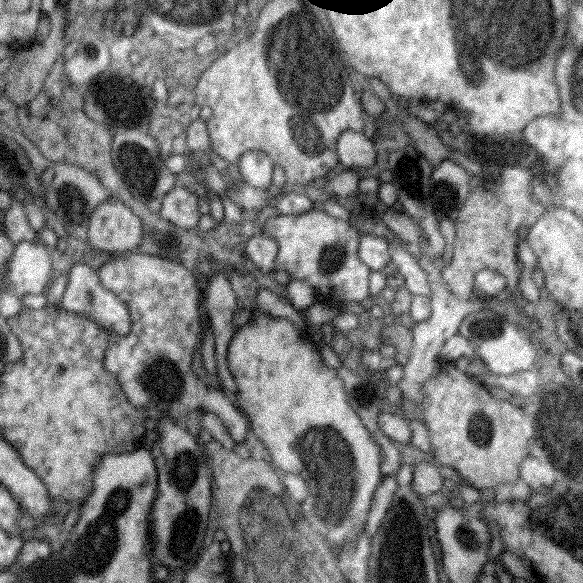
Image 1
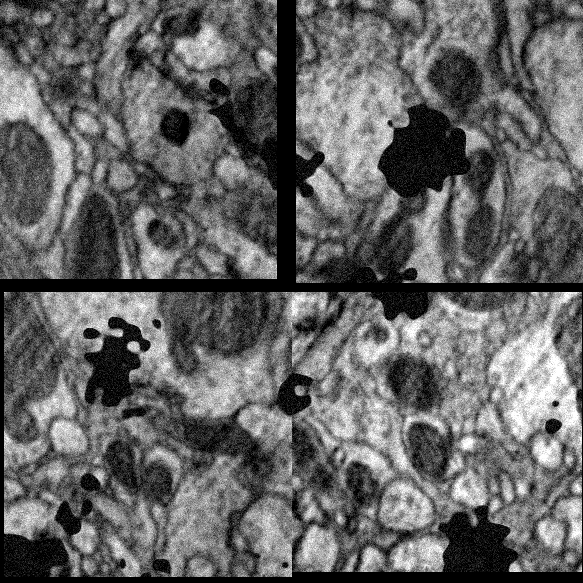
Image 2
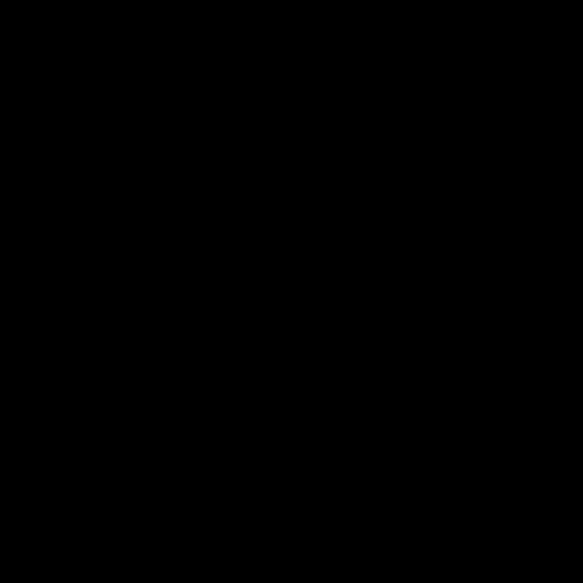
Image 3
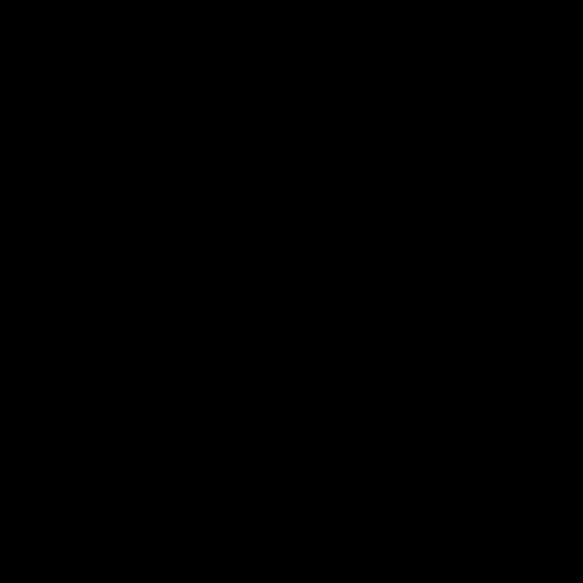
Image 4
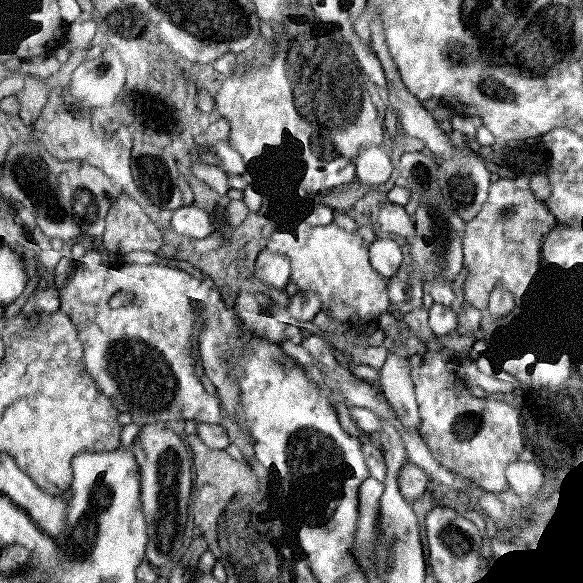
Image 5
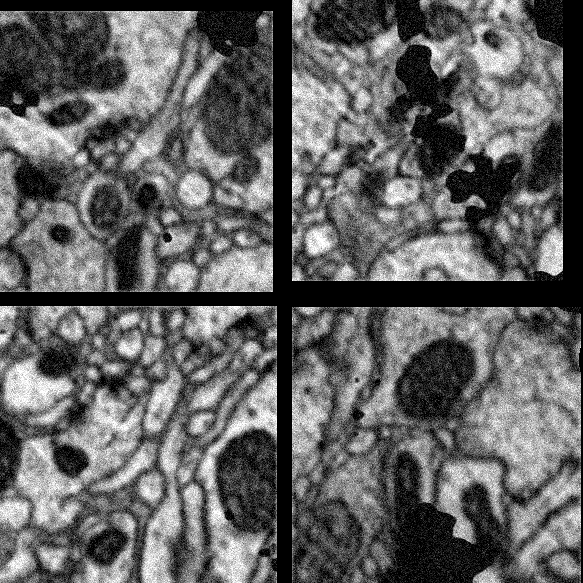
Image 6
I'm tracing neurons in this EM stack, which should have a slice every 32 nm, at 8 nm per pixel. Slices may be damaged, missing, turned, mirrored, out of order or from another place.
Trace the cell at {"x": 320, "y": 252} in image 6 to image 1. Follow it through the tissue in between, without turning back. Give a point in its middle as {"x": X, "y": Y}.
{"x": 261, "y": 250}

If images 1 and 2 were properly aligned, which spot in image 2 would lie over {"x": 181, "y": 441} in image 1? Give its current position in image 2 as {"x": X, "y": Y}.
{"x": 476, "y": 140}

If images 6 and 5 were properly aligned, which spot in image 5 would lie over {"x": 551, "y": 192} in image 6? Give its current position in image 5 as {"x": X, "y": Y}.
{"x": 41, "y": 224}

